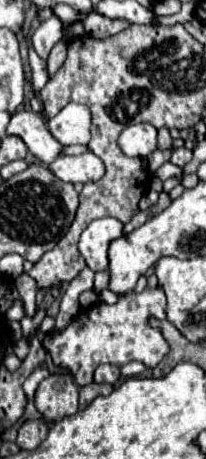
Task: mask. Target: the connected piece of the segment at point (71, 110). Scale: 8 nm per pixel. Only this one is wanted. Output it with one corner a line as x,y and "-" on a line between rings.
69,103
47,121
47,127
61,145
87,145
91,139
91,113
87,105

